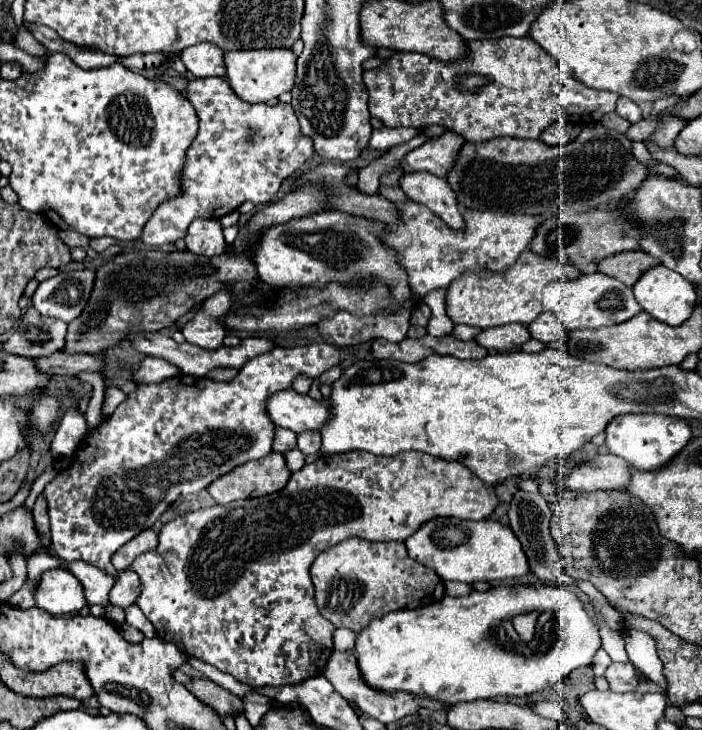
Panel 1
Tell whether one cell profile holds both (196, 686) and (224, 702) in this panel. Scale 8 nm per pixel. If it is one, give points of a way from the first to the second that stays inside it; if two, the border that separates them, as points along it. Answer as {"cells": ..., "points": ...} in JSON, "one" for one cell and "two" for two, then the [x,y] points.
{"cells":"one","points":[[210,695]]}

